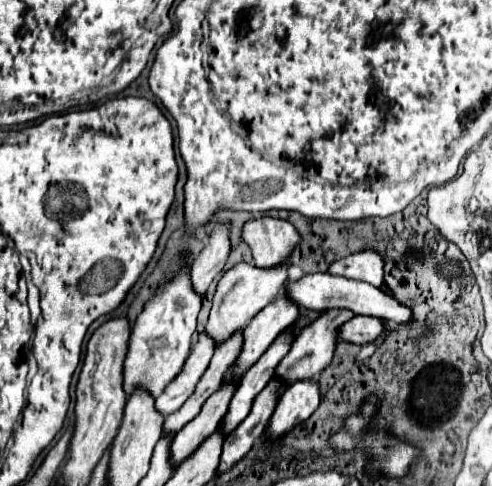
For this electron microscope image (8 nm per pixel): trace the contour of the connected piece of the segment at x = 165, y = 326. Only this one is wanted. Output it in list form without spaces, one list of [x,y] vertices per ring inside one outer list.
[[[180,269],[180,273],[162,287],[138,315],[136,325],[130,335],[130,345],[124,361],[124,391],[130,397],[136,389],[148,391],[152,397],[158,397],[164,387],[180,373],[188,351],[190,351],[190,337],[196,329],[196,317],[200,311],[202,299],[194,293],[190,275]]]

